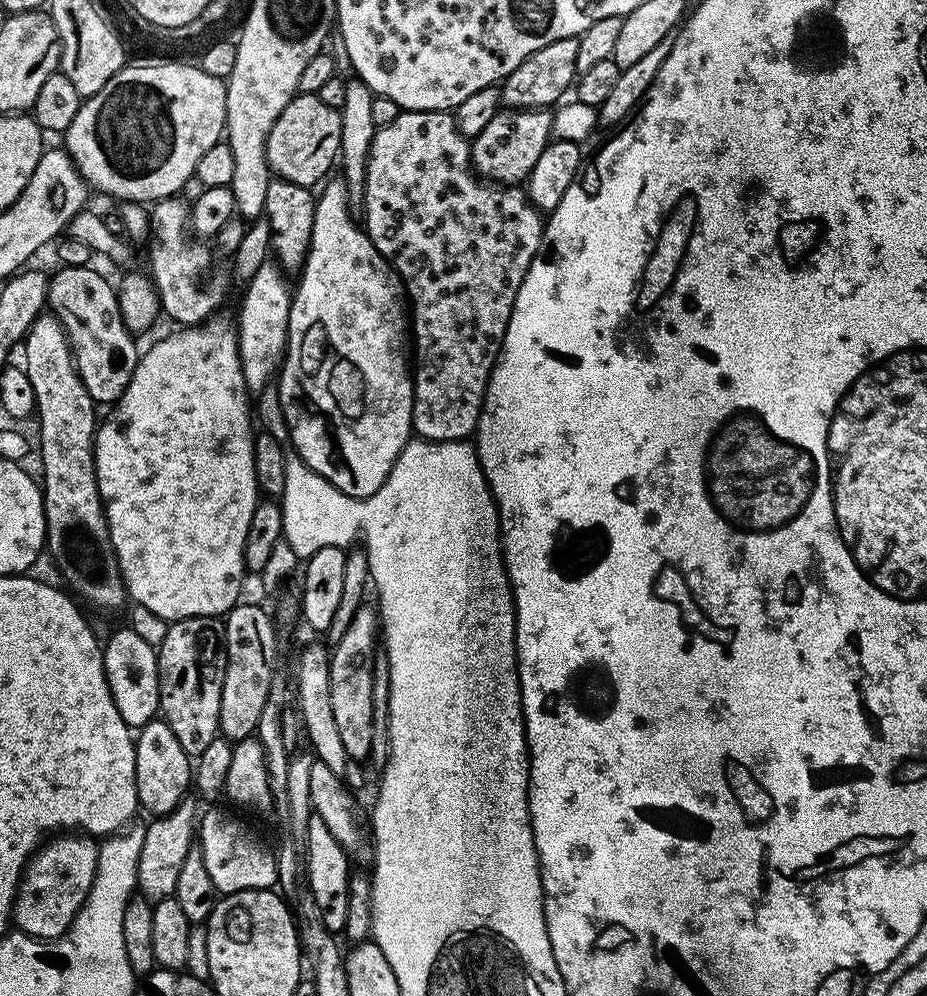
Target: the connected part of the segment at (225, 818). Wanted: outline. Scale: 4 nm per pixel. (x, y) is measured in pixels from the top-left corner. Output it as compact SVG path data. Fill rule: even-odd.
M212 808L198 820L198 846L206 858L206 870L214 878L217 893L241 892L255 888L277 887L276 857L268 848L239 820L220 808Z

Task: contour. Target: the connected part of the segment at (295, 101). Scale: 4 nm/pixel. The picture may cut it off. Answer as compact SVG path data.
M319 95L293 96L286 110L278 114L278 120L268 131L266 158L269 169L281 180L305 186L319 185L329 175L327 172L337 163L340 155L341 130L339 111L326 106L326 102L322 102Z

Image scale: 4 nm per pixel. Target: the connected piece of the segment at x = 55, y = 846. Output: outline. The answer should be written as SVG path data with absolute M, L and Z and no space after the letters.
M87 834L53 835L36 849L20 878L16 901L12 903L15 927L38 940L57 940L63 936L90 894L97 862L98 844L93 837Z

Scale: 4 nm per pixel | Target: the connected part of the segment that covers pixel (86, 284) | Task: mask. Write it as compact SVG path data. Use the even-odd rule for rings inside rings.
M67 266L59 269L61 272L54 275L48 281L48 299L47 307L53 316L60 320L61 326L67 336L68 345L72 351L72 359L75 360L76 372L81 381L85 384L86 390L92 401L97 405L108 404L115 405L120 399L130 378L136 369L138 351L133 333L128 331L124 324L124 319L120 313L120 301L115 287L108 285L108 280L100 272L95 272L92 266L82 268L69 268Z

